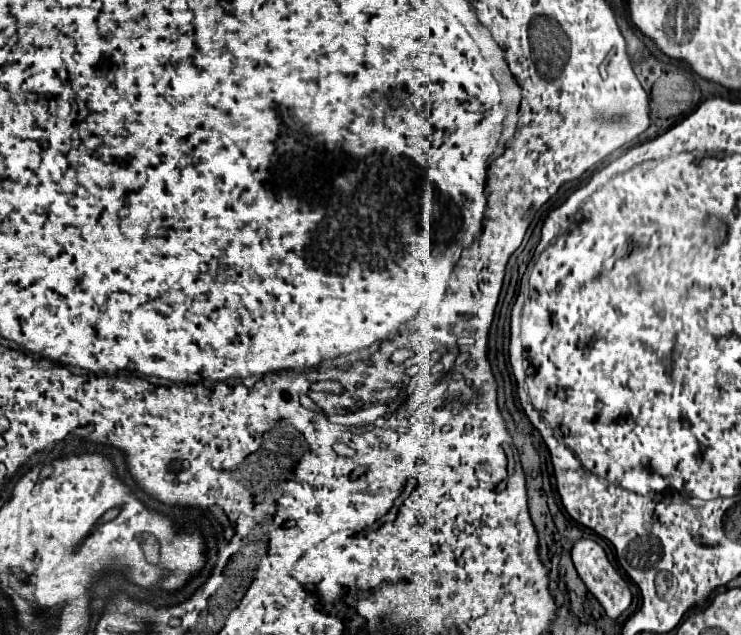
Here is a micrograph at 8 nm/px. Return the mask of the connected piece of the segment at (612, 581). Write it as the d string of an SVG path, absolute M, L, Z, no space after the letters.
M579 539L571 551L575 569L591 591L591 595L601 603L609 619L617 619L631 605L631 591L625 579L609 563L601 545L591 539Z

